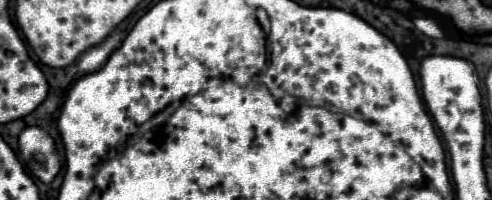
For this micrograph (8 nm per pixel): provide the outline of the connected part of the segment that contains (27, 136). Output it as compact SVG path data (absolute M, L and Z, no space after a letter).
M27 127L19 135L19 149L27 169L43 183L51 183L61 171L61 159L55 141L41 127Z

